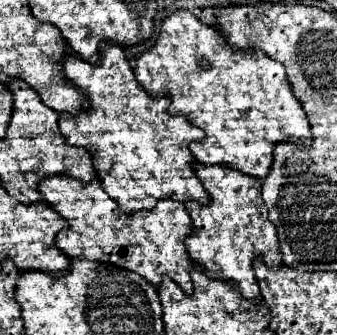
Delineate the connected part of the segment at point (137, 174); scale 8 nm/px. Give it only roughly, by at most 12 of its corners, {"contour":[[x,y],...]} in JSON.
{"contour":[[121,46],[73,52],[87,94],[69,144],[125,212],[209,202],[189,142],[205,134],[137,82]]}

